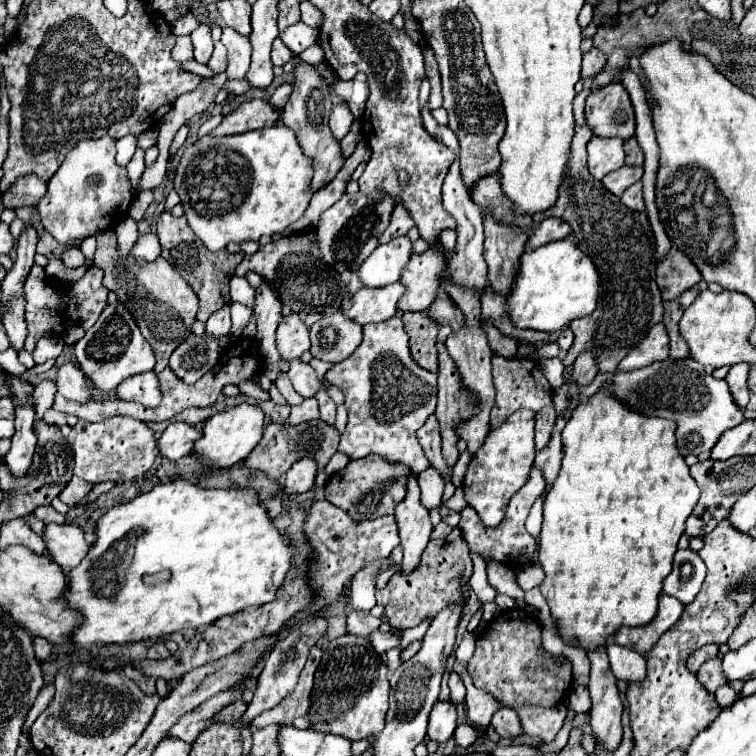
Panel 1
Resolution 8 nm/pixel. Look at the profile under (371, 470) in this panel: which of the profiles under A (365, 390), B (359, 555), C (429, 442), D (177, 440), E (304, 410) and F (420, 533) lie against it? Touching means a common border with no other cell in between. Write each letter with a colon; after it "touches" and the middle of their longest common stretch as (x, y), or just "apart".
A: touches (383, 459)
B: touches (350, 515)
C: apart
D: apart
E: apart
F: touches (405, 493)

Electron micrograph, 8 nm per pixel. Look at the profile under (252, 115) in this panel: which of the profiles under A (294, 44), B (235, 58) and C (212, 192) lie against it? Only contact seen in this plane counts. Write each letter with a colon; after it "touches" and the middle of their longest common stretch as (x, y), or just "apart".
A: apart
B: apart
C: touches (243, 132)

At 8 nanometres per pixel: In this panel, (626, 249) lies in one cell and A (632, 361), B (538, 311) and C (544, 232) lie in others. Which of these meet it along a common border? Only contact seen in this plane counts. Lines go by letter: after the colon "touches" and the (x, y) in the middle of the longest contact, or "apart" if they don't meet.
A: touches (638, 343)
B: touches (600, 282)
C: touches (558, 218)

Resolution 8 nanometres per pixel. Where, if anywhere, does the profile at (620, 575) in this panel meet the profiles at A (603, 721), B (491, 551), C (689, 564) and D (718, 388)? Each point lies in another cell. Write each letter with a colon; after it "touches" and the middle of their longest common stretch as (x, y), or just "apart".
A: touches (597, 646)
B: touches (538, 548)
C: touches (669, 572)
D: touches (652, 416)

